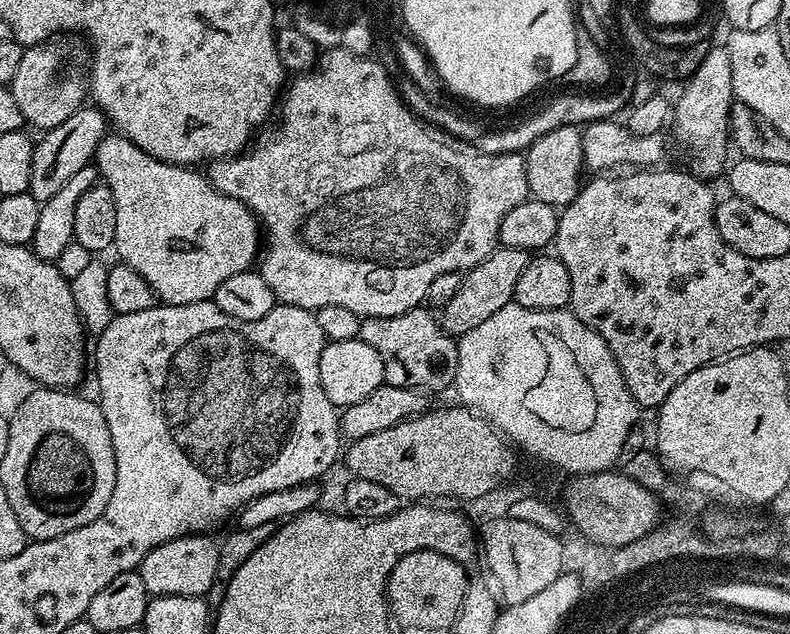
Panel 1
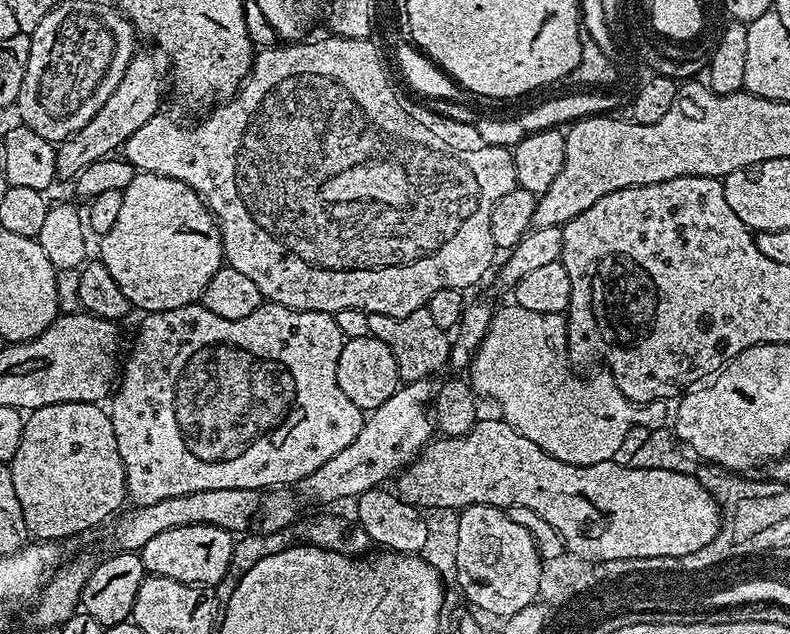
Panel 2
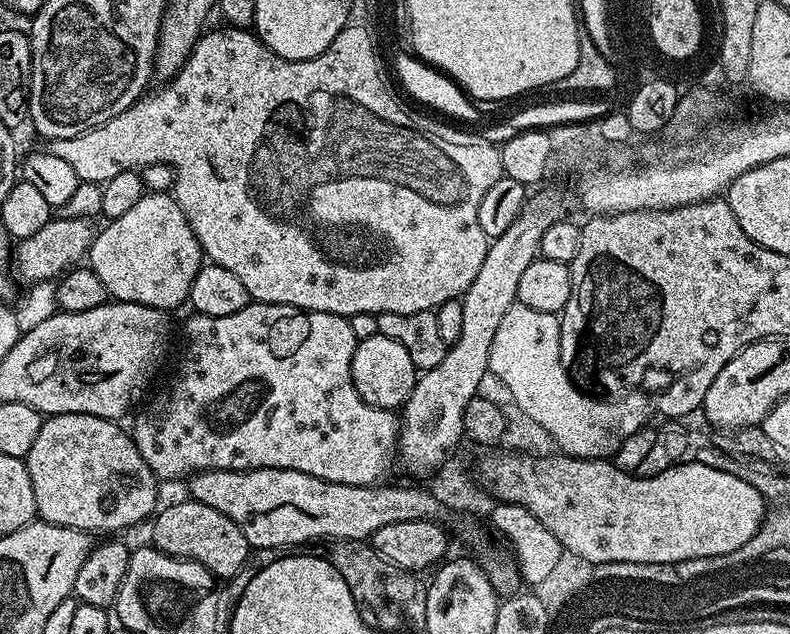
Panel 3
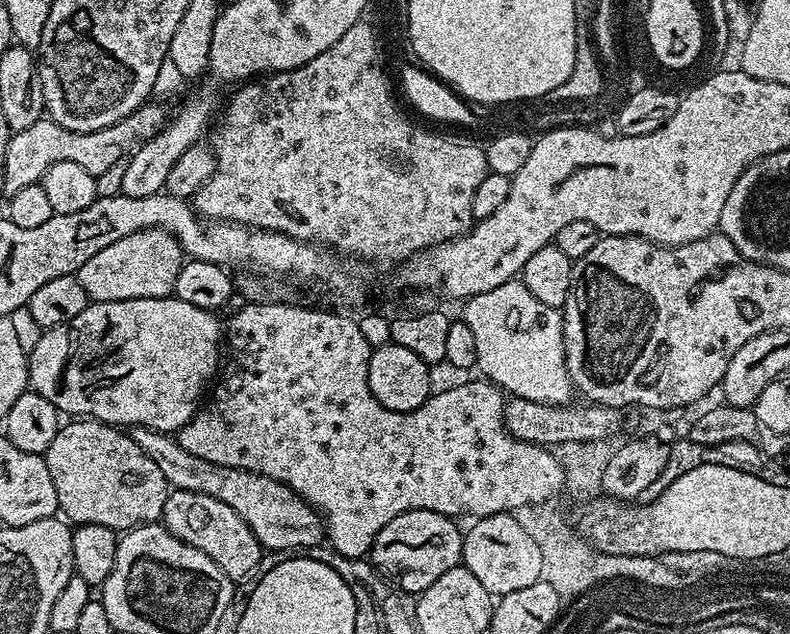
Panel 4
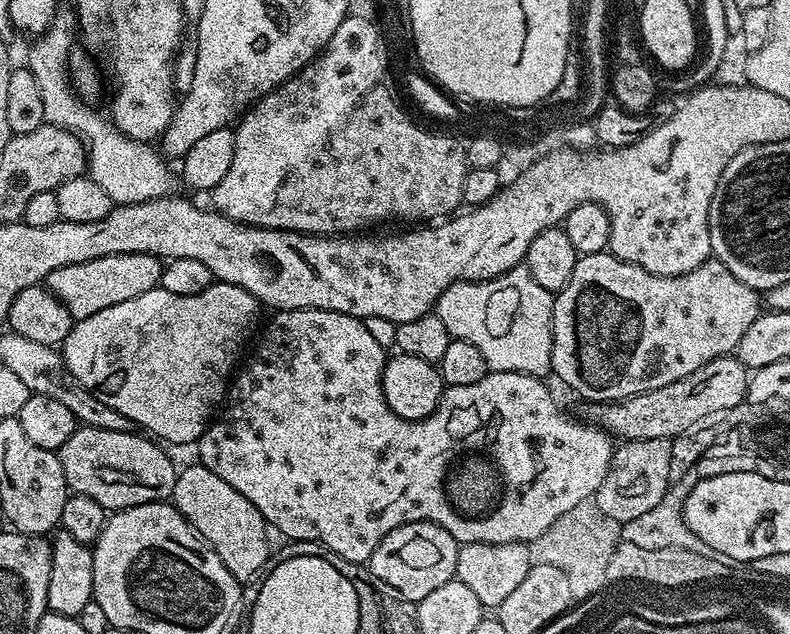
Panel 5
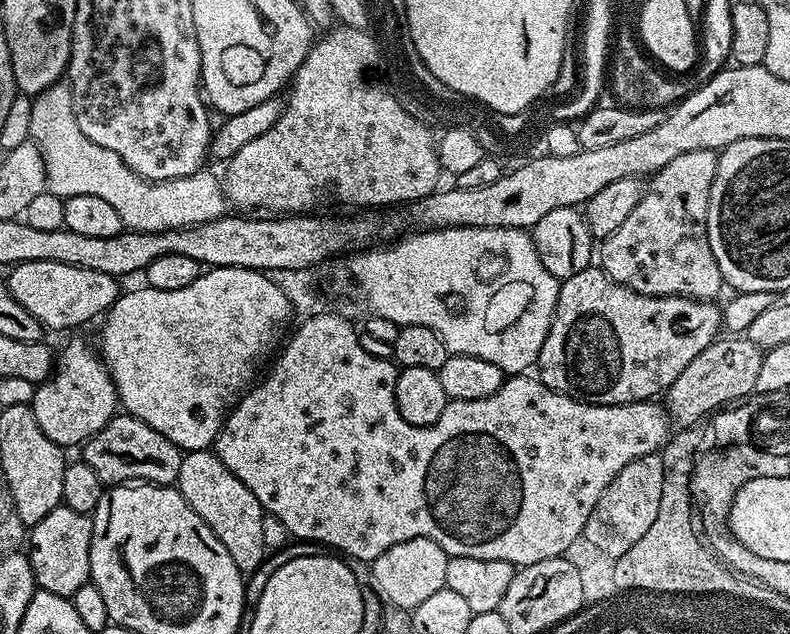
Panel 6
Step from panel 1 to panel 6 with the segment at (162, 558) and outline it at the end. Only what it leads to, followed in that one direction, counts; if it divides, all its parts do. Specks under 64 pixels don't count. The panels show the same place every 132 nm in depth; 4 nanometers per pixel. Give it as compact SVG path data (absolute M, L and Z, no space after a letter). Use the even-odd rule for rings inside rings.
M215 451L184 452L182 470L178 470L175 487L179 488L182 498L194 506L194 514L218 534L218 542L230 550L230 558L238 570L251 574L266 557L264 551L264 507L250 494L250 489L216 456Z

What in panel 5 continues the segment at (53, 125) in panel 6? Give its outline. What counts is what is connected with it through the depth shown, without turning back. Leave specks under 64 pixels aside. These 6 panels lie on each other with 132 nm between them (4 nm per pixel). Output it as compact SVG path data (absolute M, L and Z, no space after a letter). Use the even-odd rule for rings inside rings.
M61 11L55 20L49 24L48 29L43 34L37 35L32 44L32 49L28 52L26 67L34 74L34 82L38 82L38 91L42 94L42 110L44 111L44 123L53 124L59 128L65 128L75 132L86 145L88 154L87 175L91 176L106 194L110 194L113 205L137 204L138 202L150 202L163 196L171 196L177 191L176 180L172 177L172 172L167 168L165 157L159 151L156 152L151 143L148 142L126 142L126 138L118 129L113 128L107 119L104 120L98 113L88 109L91 108L85 101L76 95L70 87L70 59L68 51L72 48L72 32L74 36L74 25L77 23L75 11Z

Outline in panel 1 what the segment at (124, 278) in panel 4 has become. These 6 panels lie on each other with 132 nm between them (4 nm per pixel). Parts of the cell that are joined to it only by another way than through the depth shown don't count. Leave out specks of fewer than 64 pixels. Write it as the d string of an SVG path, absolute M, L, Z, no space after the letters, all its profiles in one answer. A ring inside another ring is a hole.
M119 134L105 135L104 141L98 146L94 163L99 176L103 183L107 184L110 194L114 194L114 202L116 203L116 229L114 230L114 252L117 252L119 259L126 266L130 266L134 270L138 270L138 274L142 274L142 278L146 278L146 282L156 291L157 297L166 304L193 304L194 302L202 302L203 300L212 300L215 297L218 286L222 286L222 282L226 282L226 278L230 278L230 274L238 274L239 272L249 271L257 263L258 253L262 248L262 228L258 223L256 216L242 202L238 202L234 198L230 198L226 194L222 194L216 187L208 181L207 175L198 173L188 166L179 164L167 164L165 160L154 158L150 154L143 152L138 146L134 146L134 142L130 142L124 136Z

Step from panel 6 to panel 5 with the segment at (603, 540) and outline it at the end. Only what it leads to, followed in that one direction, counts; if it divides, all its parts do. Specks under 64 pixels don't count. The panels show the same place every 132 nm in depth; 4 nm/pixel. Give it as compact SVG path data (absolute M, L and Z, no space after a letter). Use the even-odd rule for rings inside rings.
M660 438L623 441L613 451L606 477L593 496L593 501L603 516L623 524L652 506L658 496L663 495L660 490L664 488L664 478L669 478L673 472L671 441Z

